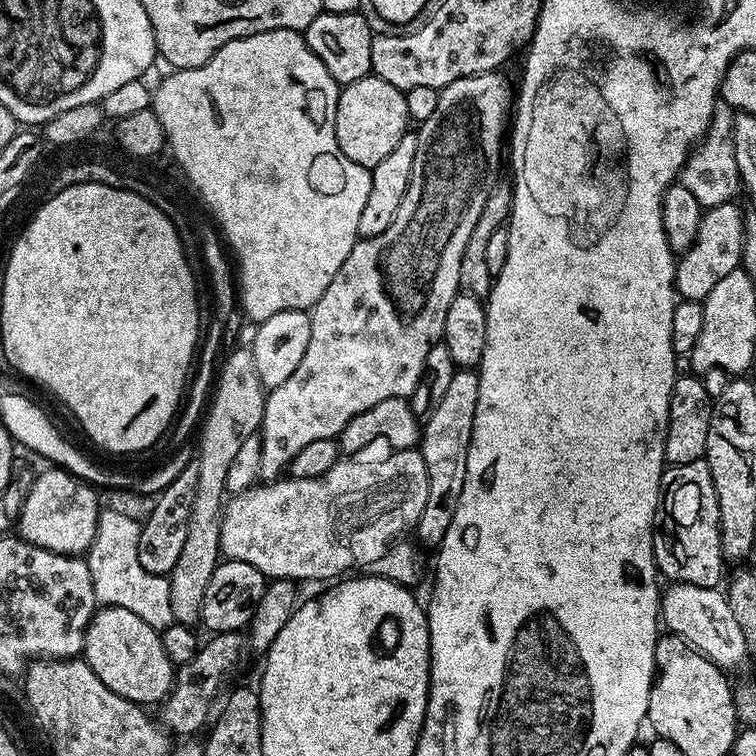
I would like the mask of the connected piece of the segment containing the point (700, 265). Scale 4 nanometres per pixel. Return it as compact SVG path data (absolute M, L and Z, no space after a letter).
M722 203L701 215L695 242L677 261L674 287L681 299L702 302L719 279L741 265L745 215L735 204Z

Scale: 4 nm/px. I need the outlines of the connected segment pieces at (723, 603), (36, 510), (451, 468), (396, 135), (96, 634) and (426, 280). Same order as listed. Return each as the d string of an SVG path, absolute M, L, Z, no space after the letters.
M669 583L660 598L660 615L669 633L680 636L690 647L695 648L719 668L731 670L743 660L749 659L746 640L742 638L742 628L738 626L734 613L728 605L728 597L719 587L690 586L689 584Z
M59 466L41 469L35 478L34 486L27 495L26 503L19 515L17 535L28 544L64 556L82 556L93 544L97 533L98 518L102 505L89 483L77 478Z
M457 368L454 378L450 378L447 390L442 393L442 402L434 406L422 424L418 451L422 454L422 462L426 462L428 493L414 535L425 549L439 549L442 538L446 538L446 530L450 530L450 522L454 522L458 498L462 498L462 482L466 482L466 454L470 450L470 434L474 430L479 381L479 371Z
M369 74L340 88L336 103L336 137L340 153L350 158L350 162L358 162L358 166L369 170L378 166L378 162L402 142L409 128L404 93L390 86L390 82Z
M118 606L97 607L86 630L82 656L88 661L90 670L94 670L114 694L135 704L159 705L172 689L174 665L166 658L166 646L162 646L160 632L146 626L146 622L130 610Z
M503 71L483 72L473 76L463 76L446 87L440 89L438 106L426 122L418 125L416 137L418 138L418 150L414 150L414 170L410 174L410 186L406 186L406 198L402 198L402 206L398 206L398 214L394 214L394 222L382 234L366 236L357 239L356 244L350 250L346 262L334 274L334 282L326 286L326 294L318 298L318 302L310 309L310 346L306 346L306 354L302 354L302 362L298 362L298 370L282 382L282 386L271 389L267 393L264 402L264 417L260 423L259 438L262 442L262 464L260 479L264 482L272 482L285 475L289 462L296 457L310 442L318 438L331 440L339 437L340 431L362 410L370 410L378 406L378 402L386 402L386 398L395 396L411 397L414 386L418 386L420 375L426 362L426 354L430 354L430 346L441 343L444 335L444 323L446 322L446 310L450 310L450 302L461 291L460 271L462 270L462 250L466 250L466 242L470 238L474 225L478 222L478 214L482 214L482 206L486 206L486 198L490 198L490 190L501 183L500 163L506 160L506 129L510 124L510 109L514 104L514 88L508 85L508 80L503 76Z

